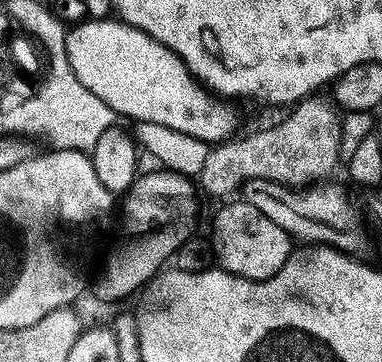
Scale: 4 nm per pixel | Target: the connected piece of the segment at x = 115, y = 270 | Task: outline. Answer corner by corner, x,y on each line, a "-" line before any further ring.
168,168
134,178
124,194
126,202
120,205
122,238
114,253
107,255
102,277
92,281
92,289
94,285
94,293
100,300
122,301
158,276
180,243
187,241
195,232
194,212
198,209
198,201
194,198
194,189
196,193
195,182
189,176

